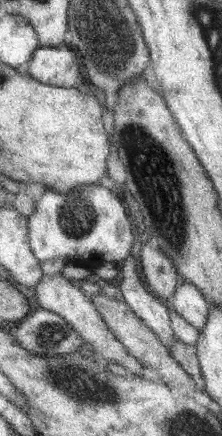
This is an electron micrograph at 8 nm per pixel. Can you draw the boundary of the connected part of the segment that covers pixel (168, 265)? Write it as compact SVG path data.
M148 244L140 252L140 260L150 292L172 300L176 296L176 290L182 286L182 276L176 264L160 248L150 248Z

